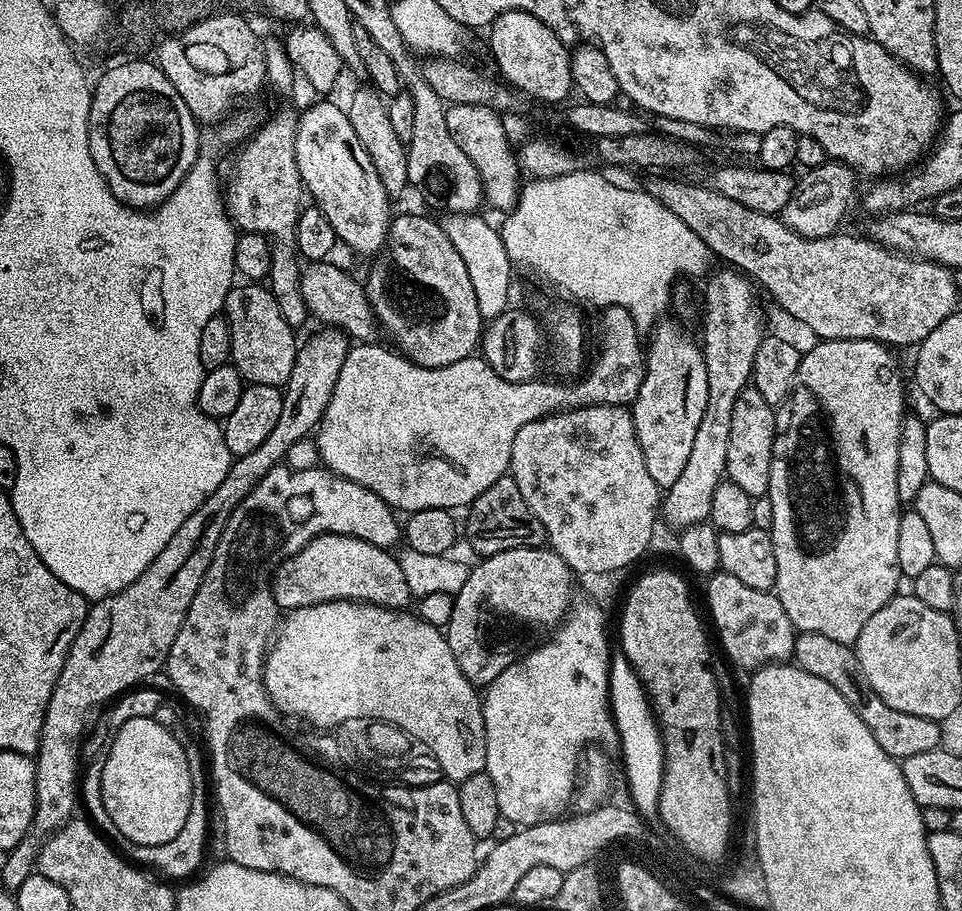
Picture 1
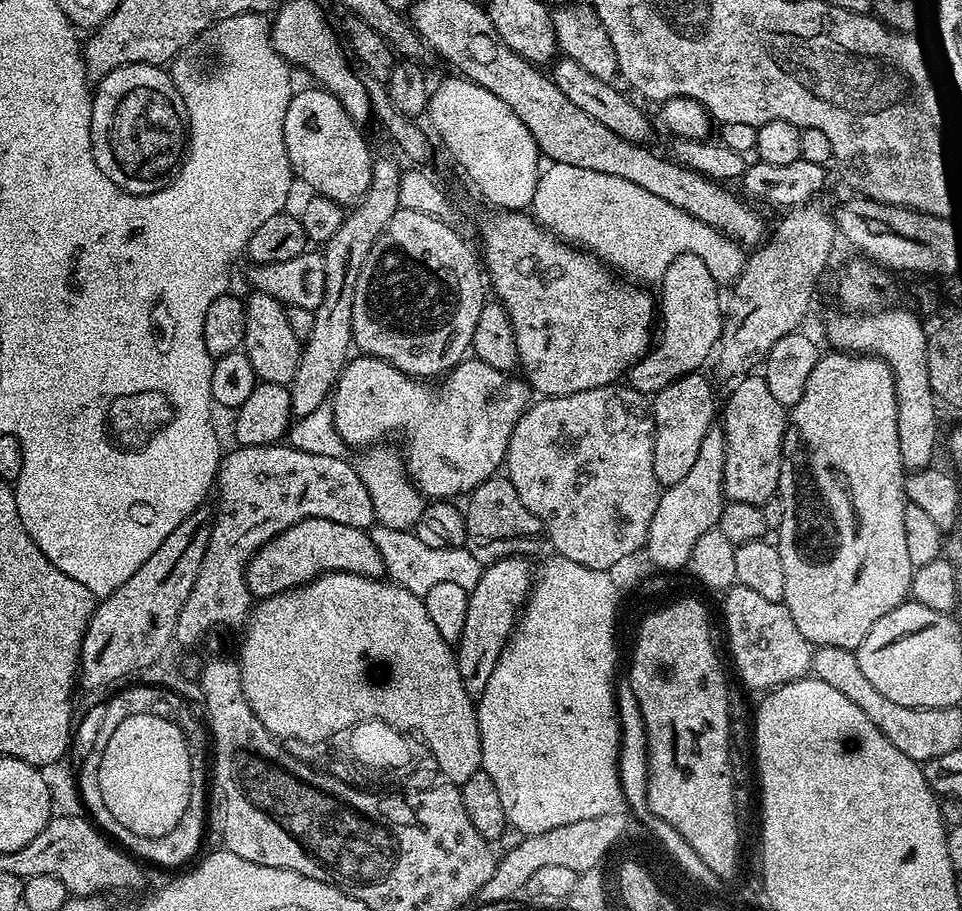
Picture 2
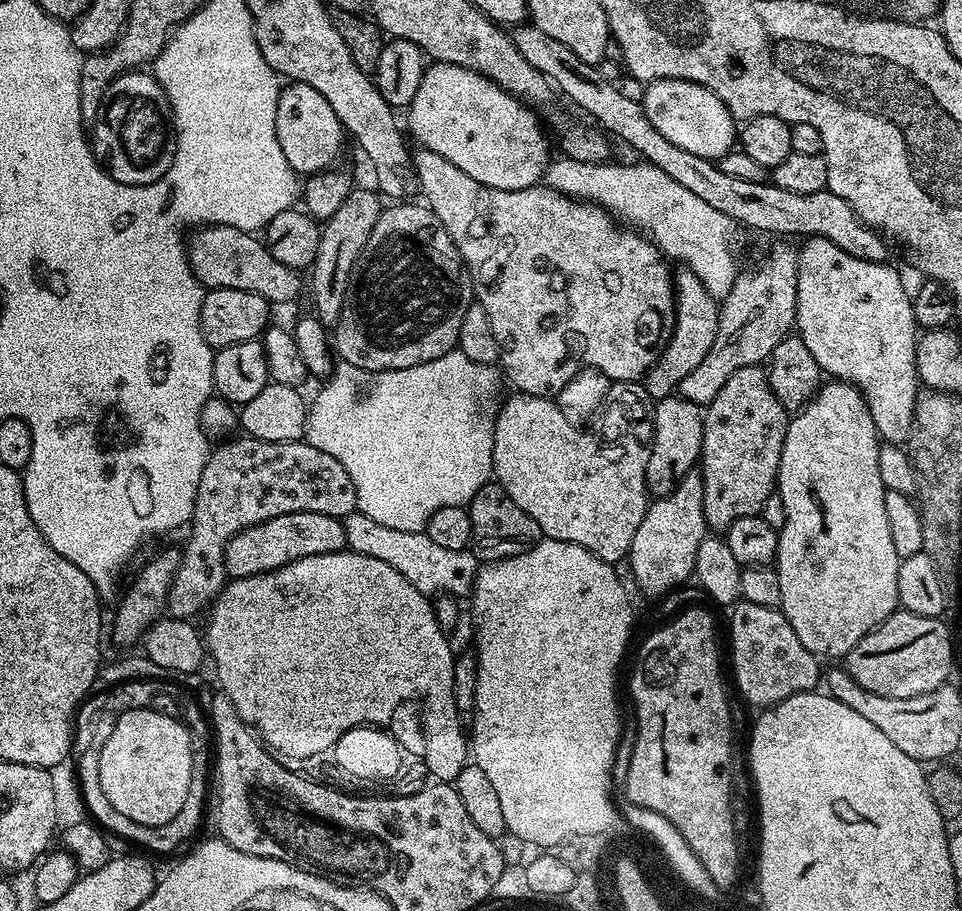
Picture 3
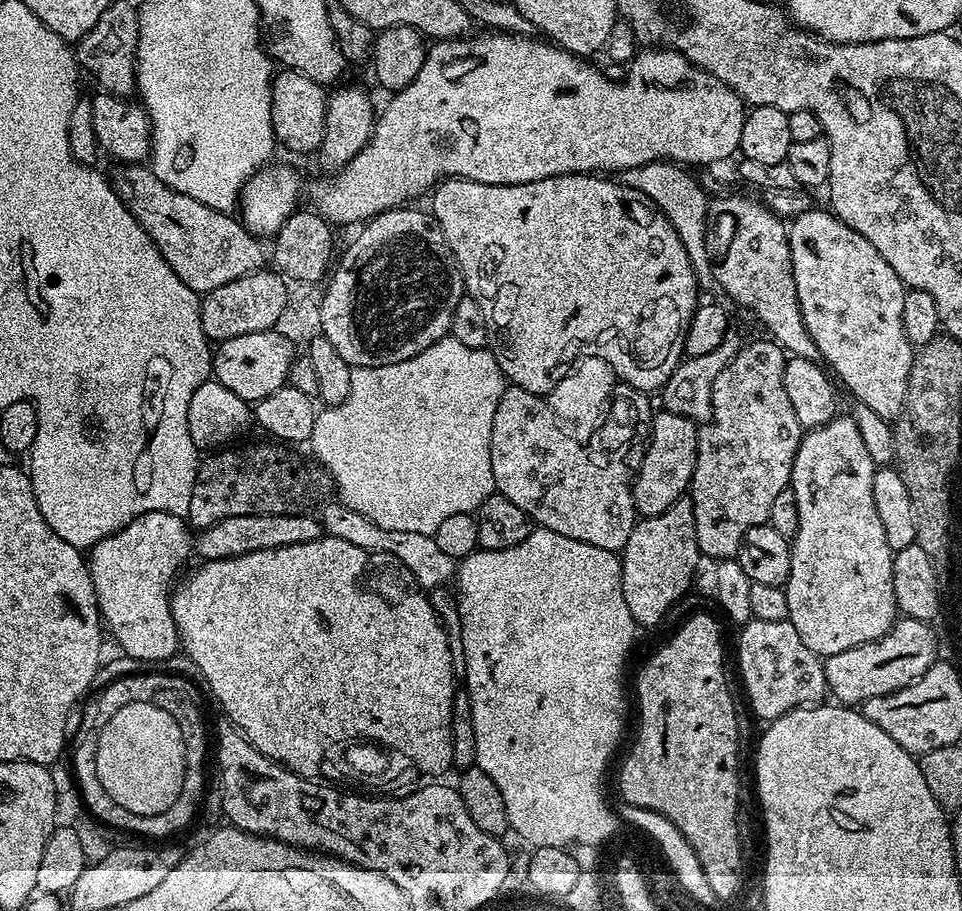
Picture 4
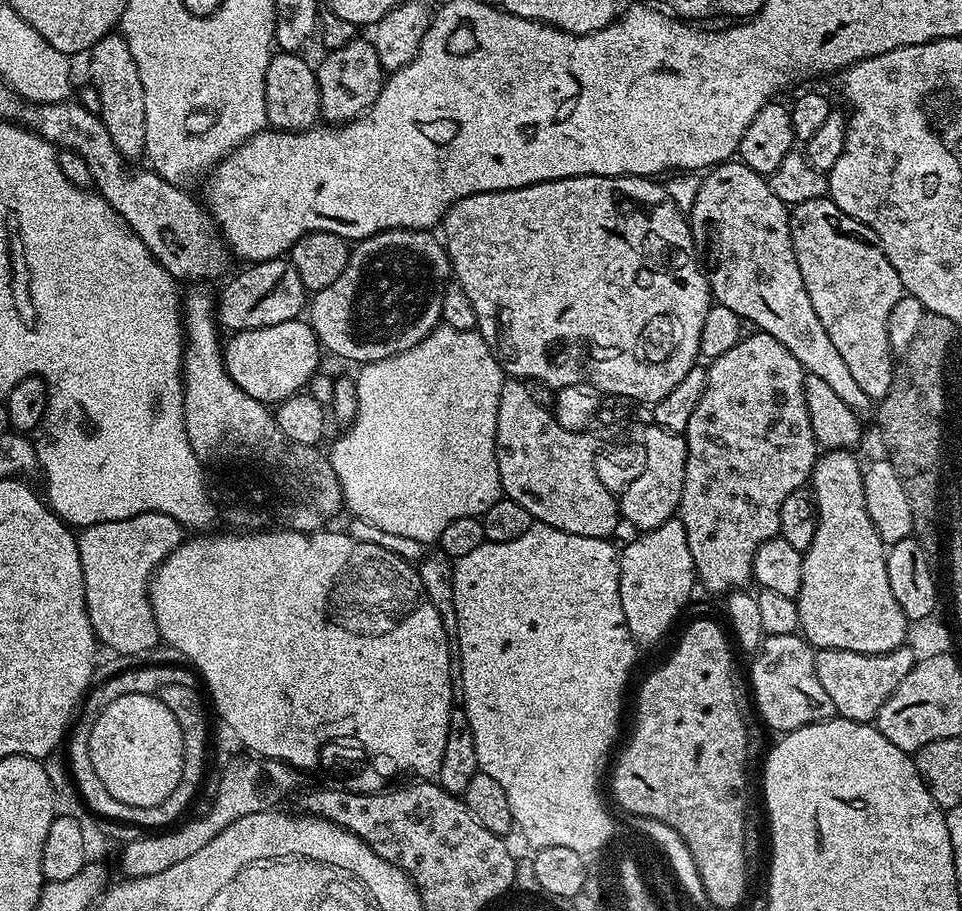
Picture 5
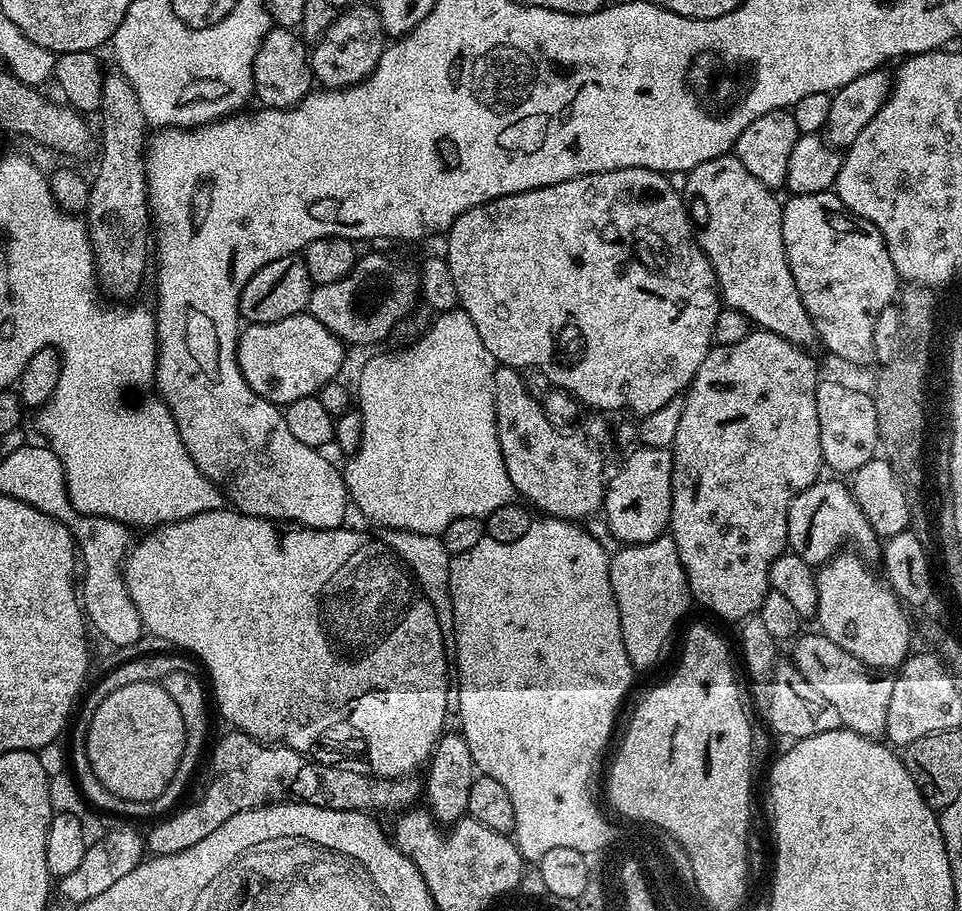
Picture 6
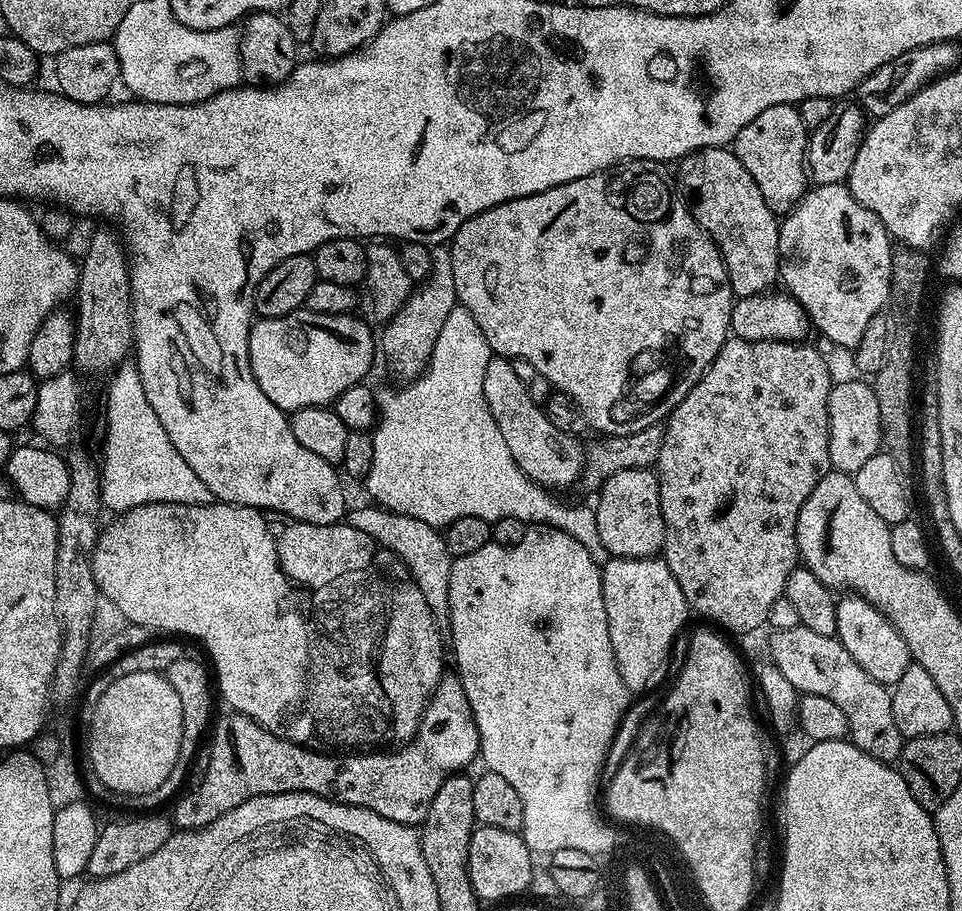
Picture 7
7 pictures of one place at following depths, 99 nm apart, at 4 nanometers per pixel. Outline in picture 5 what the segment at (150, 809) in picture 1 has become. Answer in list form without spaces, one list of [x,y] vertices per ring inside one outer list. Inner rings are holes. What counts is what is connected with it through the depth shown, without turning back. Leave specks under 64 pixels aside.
[[[122,694],[122,698],[114,698],[114,702],[110,702],[110,706],[106,706],[106,710],[102,710],[102,714],[98,714],[98,722],[94,722],[94,730],[90,730],[90,762],[94,766],[94,774],[98,774],[100,779],[100,787],[114,798],[118,798],[118,802],[126,802],[126,806],[131,808],[153,808],[161,804],[166,798],[170,798],[170,790],[174,790],[174,786],[178,786],[184,773],[182,730],[178,730],[178,721],[175,720],[174,714],[170,714],[169,708],[160,701],[159,695]]]

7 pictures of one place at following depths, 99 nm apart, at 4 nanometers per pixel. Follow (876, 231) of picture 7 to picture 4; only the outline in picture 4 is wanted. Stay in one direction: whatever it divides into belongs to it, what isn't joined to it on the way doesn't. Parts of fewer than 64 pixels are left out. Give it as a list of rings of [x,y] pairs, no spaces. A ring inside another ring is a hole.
[[[810,206],[791,217],[788,224],[792,273],[806,330],[814,338],[817,353],[822,360],[824,356],[823,363],[833,373],[836,371],[840,375],[849,390],[857,396],[855,399],[874,410],[874,414],[882,419],[892,422],[903,408],[914,355],[914,346],[906,338],[902,326],[902,302],[906,285],[900,281],[898,274],[894,274],[890,262],[886,262],[886,258],[874,250],[869,240],[858,230],[846,226],[846,222],[836,217],[835,212],[824,208]]]

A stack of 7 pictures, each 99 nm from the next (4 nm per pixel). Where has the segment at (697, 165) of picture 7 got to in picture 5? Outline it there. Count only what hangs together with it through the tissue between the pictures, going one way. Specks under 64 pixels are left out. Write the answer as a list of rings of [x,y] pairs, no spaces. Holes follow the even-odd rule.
[[[733,158],[723,164],[717,164],[715,168],[711,169],[700,181],[698,198],[694,198],[694,206],[690,213],[692,241],[696,244],[696,251],[708,278],[708,291],[711,292],[715,303],[726,306],[726,310],[734,310],[734,314],[738,314],[741,321],[748,323],[749,320],[753,324],[751,326],[753,329],[778,338],[778,342],[782,342],[782,346],[786,346],[786,350],[790,350],[790,354],[794,354],[794,358],[798,358],[798,362],[804,367],[807,375],[817,376],[822,378],[822,382],[827,382],[830,385],[830,390],[834,390],[834,394],[838,394],[838,398],[842,398],[842,402],[846,402],[846,406],[850,406],[857,416],[867,418],[870,415],[871,417],[874,412],[872,397],[866,394],[866,390],[862,390],[862,386],[858,386],[858,382],[854,382],[854,378],[850,375],[850,369],[846,367],[846,361],[843,360],[842,354],[838,354],[838,349],[834,347],[834,342],[830,342],[830,334],[826,334],[826,330],[822,327],[822,322],[818,322],[818,314],[814,314],[810,294],[806,294],[806,286],[802,282],[802,270],[798,270],[798,258],[794,254],[792,235],[790,234],[789,215],[789,205],[780,201],[778,194],[774,194],[774,190],[770,190],[767,179],[761,173],[750,170],[750,166],[746,166],[739,159]]]

